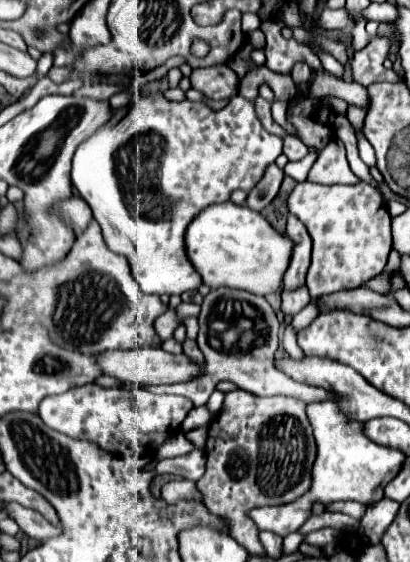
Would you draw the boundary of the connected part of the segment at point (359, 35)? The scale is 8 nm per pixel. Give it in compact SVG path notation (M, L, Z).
M359 17L357 23L353 25L351 33L353 33L353 43L367 43L367 41L369 41L369 35L367 35L367 31L365 31L365 21L363 21L361 17Z

